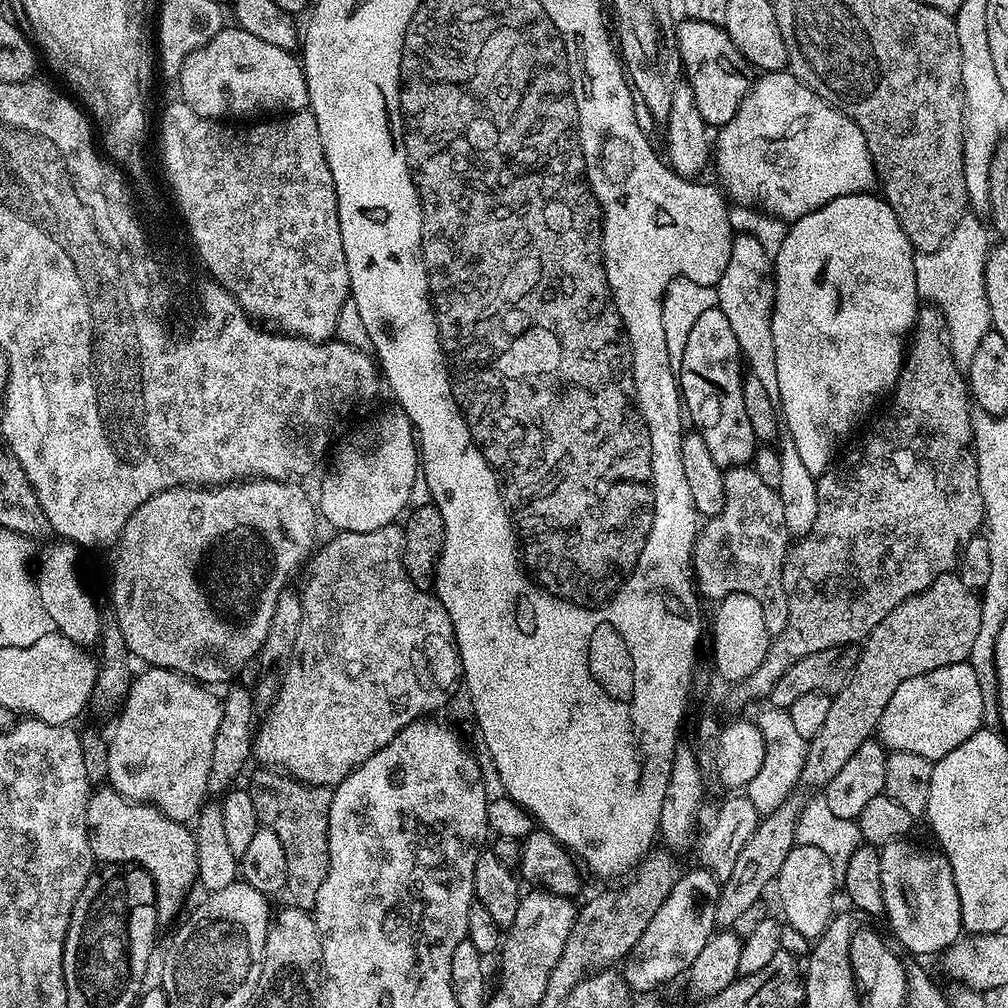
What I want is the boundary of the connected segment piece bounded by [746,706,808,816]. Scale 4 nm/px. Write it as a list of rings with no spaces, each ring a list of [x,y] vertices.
[[[771,706],[765,708],[766,710],[762,711],[758,718],[756,717],[756,725],[759,733],[762,734],[764,746],[762,766],[751,782],[746,785],[749,802],[762,816],[772,813],[789,799],[790,785],[795,785],[808,749],[808,741],[795,729],[787,709]]]

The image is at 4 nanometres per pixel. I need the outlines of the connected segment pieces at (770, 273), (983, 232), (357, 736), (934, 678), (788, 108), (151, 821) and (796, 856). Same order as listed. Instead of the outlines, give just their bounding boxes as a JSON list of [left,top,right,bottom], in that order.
[[714,234,779,401],[914,214,992,366],[254,522,464,786],[878,663,985,762],[714,71,877,222],[88,786,197,924],[775,845,838,940]]

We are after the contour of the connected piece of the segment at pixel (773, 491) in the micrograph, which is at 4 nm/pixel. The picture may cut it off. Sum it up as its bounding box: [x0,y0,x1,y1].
[692,466,790,638]

